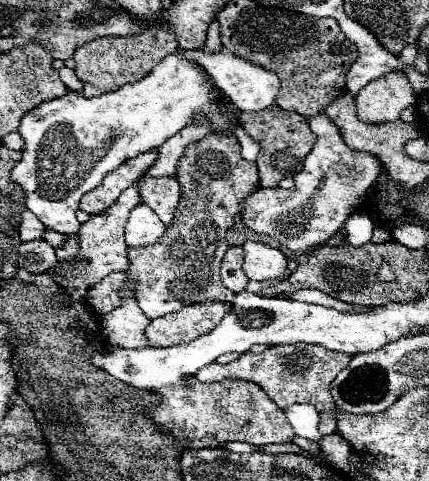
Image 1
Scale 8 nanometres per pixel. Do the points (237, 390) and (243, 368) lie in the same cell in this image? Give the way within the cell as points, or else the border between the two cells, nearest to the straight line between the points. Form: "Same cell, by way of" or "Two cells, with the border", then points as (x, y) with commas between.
Two cells, with the border (196, 376), (196, 379), (204, 383), (221, 383), (225, 380), (242, 380), (255, 383), (283, 410)

